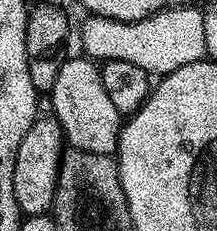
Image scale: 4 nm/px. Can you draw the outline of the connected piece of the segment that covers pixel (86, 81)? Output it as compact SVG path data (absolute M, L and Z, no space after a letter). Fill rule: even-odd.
M66 57L64 64L59 68L59 76L51 92L52 117L56 118L66 143L72 149L116 155L117 145L121 139L123 116L115 108L111 96L107 96L107 88L103 88L100 65L88 57L80 57Z

